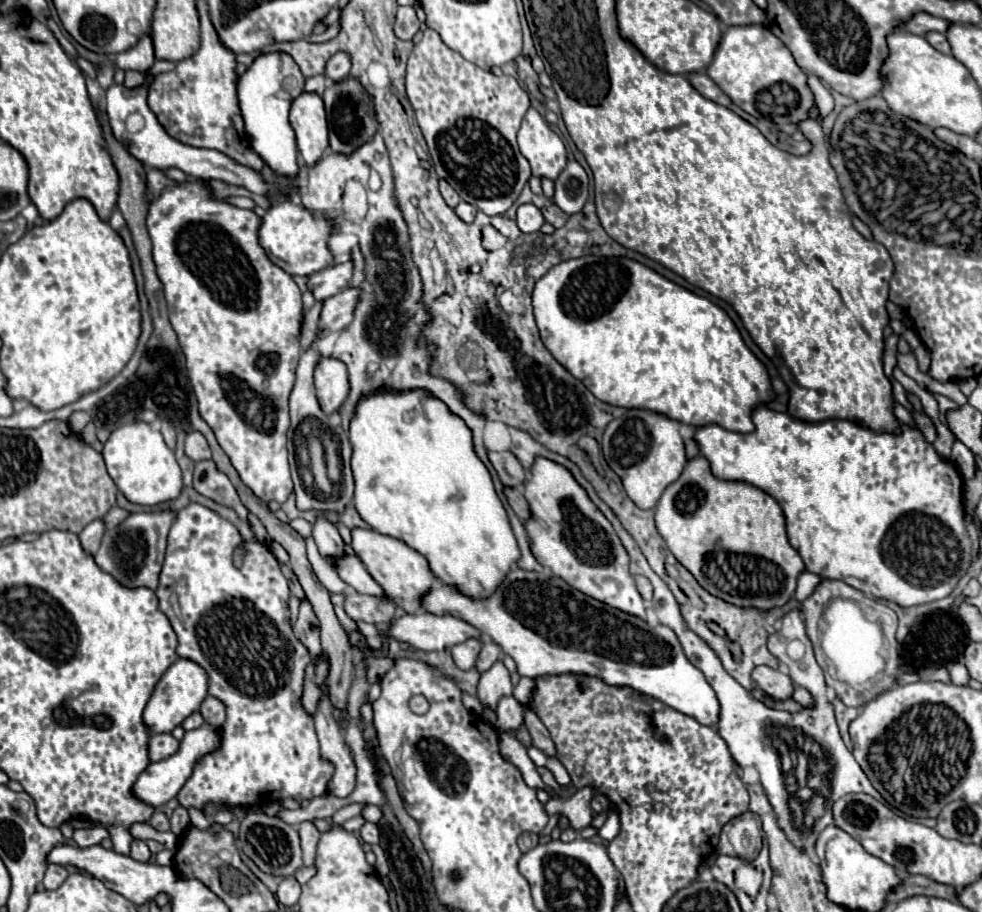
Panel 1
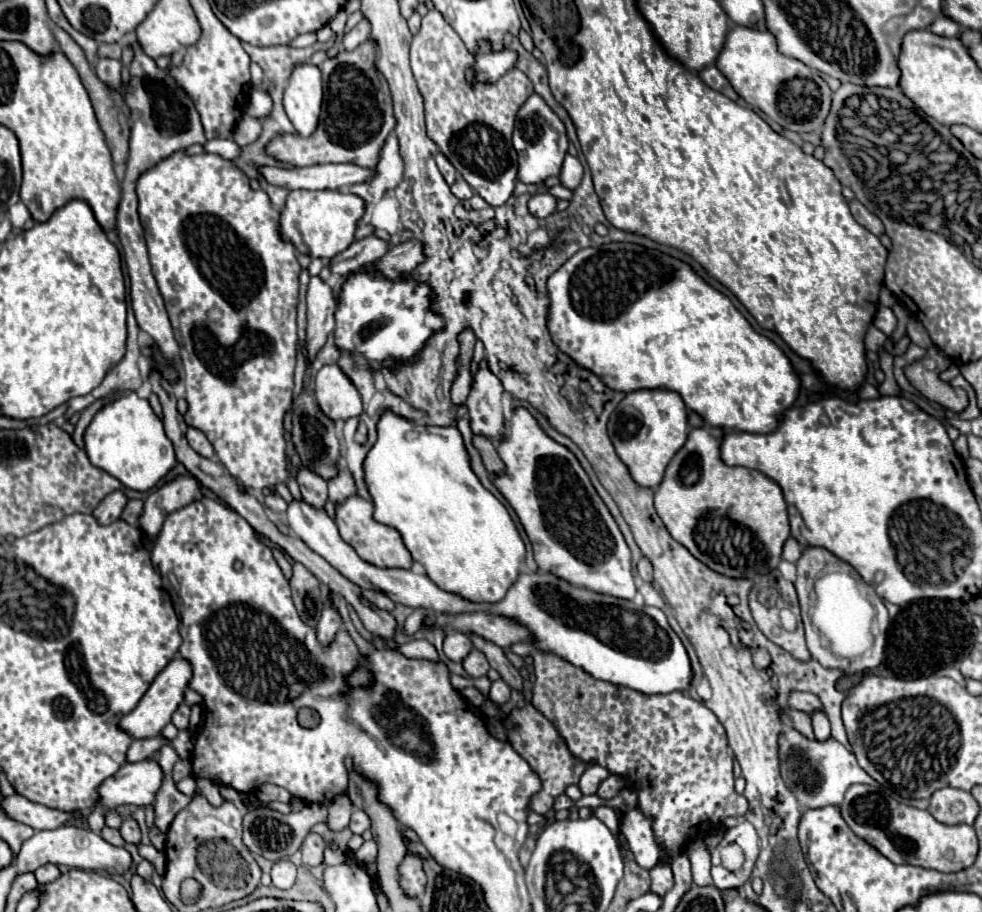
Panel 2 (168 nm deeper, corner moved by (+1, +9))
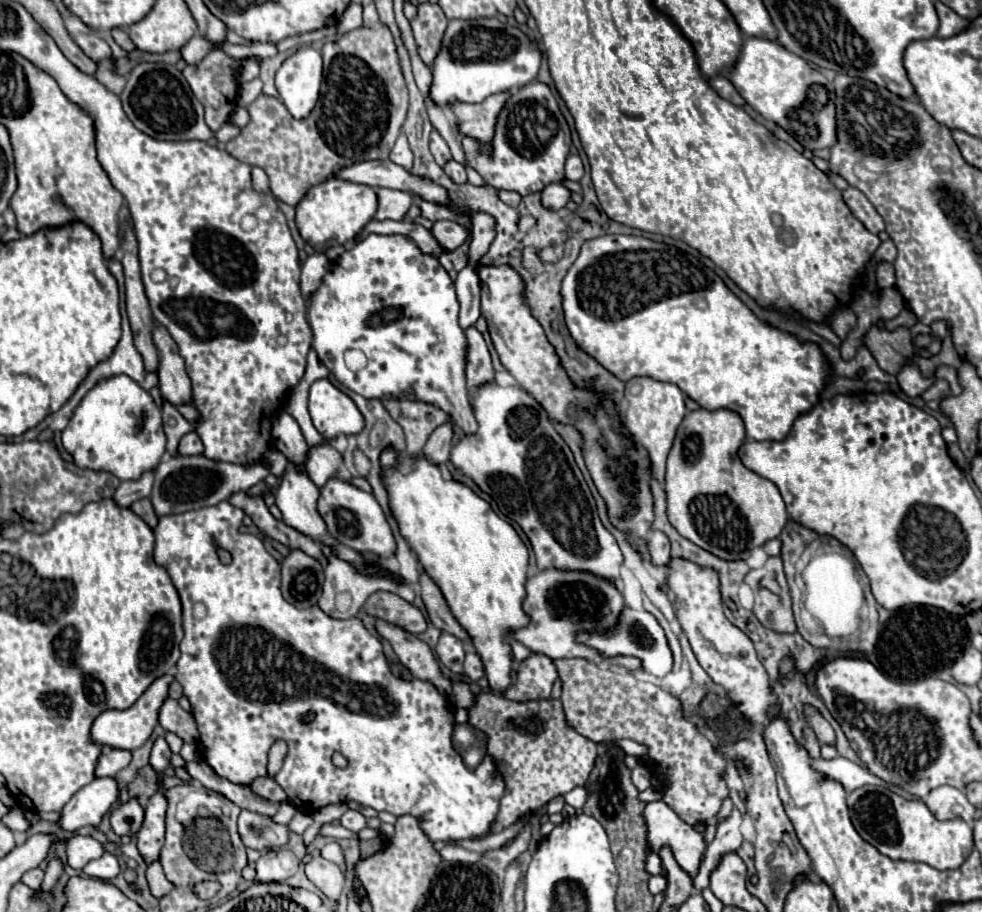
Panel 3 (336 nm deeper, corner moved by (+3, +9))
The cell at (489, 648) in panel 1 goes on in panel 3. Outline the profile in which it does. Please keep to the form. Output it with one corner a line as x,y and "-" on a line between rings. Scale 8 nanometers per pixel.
468,652
464,660
464,676
468,676
472,682
480,680
484,676
484,664
476,652

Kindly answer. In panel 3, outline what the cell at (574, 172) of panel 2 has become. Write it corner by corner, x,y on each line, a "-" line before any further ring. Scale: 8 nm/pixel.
570,154
568,160
566,160
566,178
568,178
568,180
580,180
582,174
584,174
582,160
580,160
578,156

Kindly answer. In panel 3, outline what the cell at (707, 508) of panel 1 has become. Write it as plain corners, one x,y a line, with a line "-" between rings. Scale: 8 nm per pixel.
696,410
688,412
684,422
676,432
674,446
668,456
666,468
666,514
674,530
694,542
696,546
708,550
722,560
746,560
750,546
764,546
768,540
780,536
788,522
784,500
774,482
762,478
760,474
748,470
736,456
736,450
746,440
742,418
730,410

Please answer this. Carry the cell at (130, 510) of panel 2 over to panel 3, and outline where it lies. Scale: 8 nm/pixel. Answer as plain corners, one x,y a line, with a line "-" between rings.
142,498
142,500
136,500
132,506
130,506
130,510
134,512
134,514
138,514
150,528
156,528
156,522
158,522
158,516
154,514
154,508
152,508
152,504
150,504
150,500
148,498

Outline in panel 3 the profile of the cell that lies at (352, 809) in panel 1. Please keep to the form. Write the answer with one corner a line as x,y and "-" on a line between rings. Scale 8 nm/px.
242,810
238,818
238,832
246,848
252,850
278,850
290,840
290,830
284,824
276,824
270,816

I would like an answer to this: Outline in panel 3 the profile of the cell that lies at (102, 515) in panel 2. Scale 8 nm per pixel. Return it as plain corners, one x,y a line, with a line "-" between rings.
146,472
146,474
142,474
140,480
128,480
128,482
122,482
122,484
116,488
112,500
114,500
118,506
128,508
132,502
150,496
152,480
154,480
152,472

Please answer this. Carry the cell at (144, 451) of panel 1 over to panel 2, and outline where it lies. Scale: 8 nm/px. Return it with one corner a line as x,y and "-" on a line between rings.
130,392
100,408
84,432
84,448
96,468
118,478
126,488
146,492
162,480
176,464
172,442
164,434
162,420
154,414
148,400

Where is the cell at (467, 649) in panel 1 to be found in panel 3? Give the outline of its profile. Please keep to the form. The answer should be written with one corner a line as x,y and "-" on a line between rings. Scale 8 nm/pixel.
444,632
444,634
440,636
440,640
438,640
436,654
438,654
440,662
446,664
452,672
462,674
462,662
464,662
466,650
464,650
464,644
462,644
456,636

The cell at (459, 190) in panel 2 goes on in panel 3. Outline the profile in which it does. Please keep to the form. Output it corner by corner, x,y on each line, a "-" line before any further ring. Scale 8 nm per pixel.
450,160
446,166
444,166
444,172
452,178
452,182
456,182
456,184
466,184
468,180
466,180
466,170
464,170
464,166
462,164
458,164
458,162
454,162
454,160

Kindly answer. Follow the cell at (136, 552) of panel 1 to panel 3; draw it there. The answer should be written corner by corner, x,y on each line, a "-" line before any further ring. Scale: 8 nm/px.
176,456
160,462
154,470
154,488
150,500
158,516
180,514
186,510
214,506
234,492
246,492
262,482
268,474
270,466
266,462
254,464
254,468
242,468
238,464
218,464
214,460
206,460
204,456

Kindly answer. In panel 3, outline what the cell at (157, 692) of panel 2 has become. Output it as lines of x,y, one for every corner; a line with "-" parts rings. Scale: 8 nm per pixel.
164,674
160,678
156,678
150,688
126,710
118,712
102,712
102,716
98,716
98,720
94,720
92,724
92,736
94,742
102,744
102,746
114,746
114,748
124,748
124,750
136,750
140,748
154,732
154,726
158,724
158,712
164,704
164,700
168,698
168,688
174,682
174,676

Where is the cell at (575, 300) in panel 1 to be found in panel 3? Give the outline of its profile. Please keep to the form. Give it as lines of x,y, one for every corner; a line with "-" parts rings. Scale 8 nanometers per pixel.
604,234
592,240
586,240
582,244
580,256
578,260
570,266
568,274
562,280
562,308
564,308
564,316
566,316
566,326
570,330
570,336
574,338
574,342
578,344
578,348
582,352
586,352
588,356
592,356
598,364
602,364
608,372
612,372
618,380
628,382
634,376
648,376
654,380
662,380
662,382
672,382
676,384
686,396
690,396
694,402
698,402
702,408
706,410
718,410
718,408
730,408
734,410
744,426
746,426
746,438
750,440
782,440
790,428
792,422
806,414
816,402
818,402
818,394
824,386
824,378
828,374
828,362
824,360
822,352
818,350
816,344
800,344
794,336
780,332
776,328
766,326
764,322
760,322
720,280
720,276
716,272
712,272
710,268
706,268
698,258
684,254
682,250
668,246
668,244
660,244
642,236
622,236
622,234

